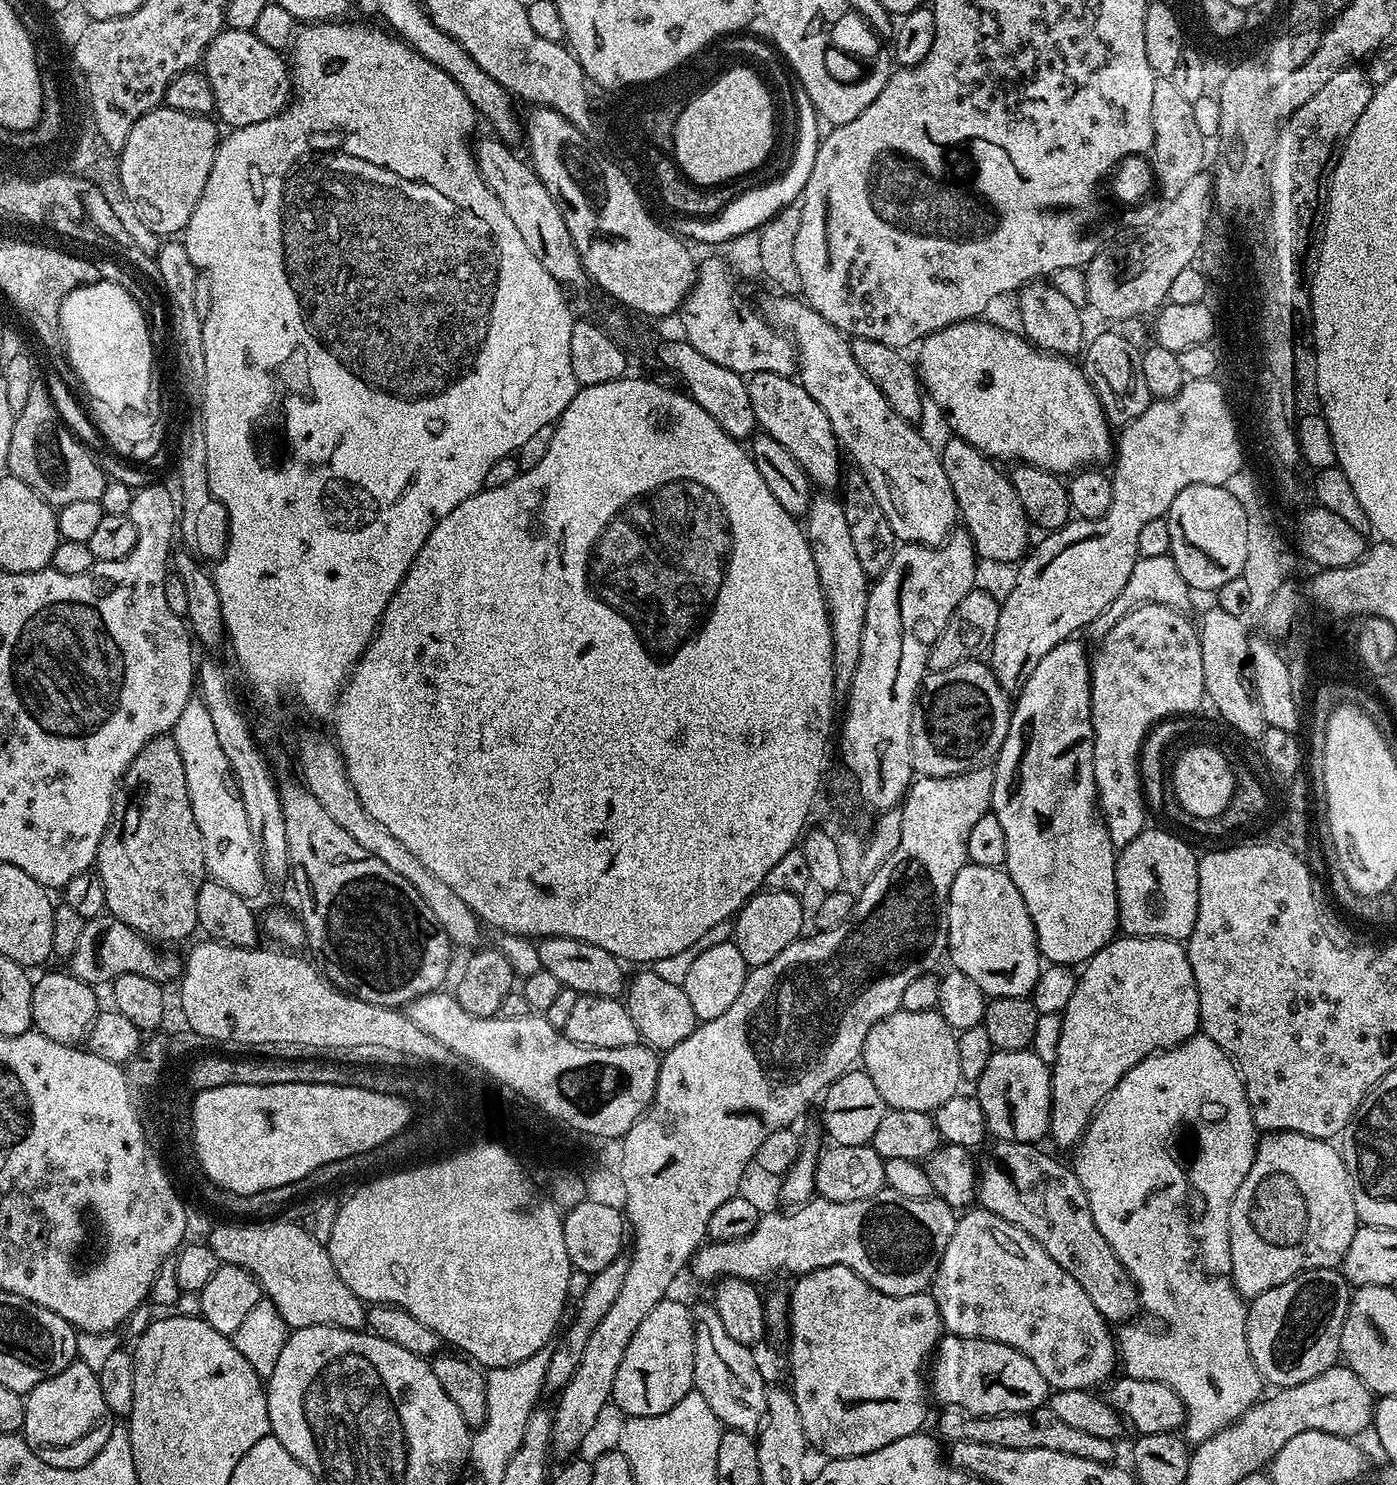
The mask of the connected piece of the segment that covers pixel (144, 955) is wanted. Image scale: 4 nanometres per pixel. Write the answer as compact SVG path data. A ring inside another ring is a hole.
M101 914L93 920L86 920L82 926L82 934L78 934L78 942L70 957L70 971L79 980L93 986L107 985L117 976L124 974L140 974L145 978L156 980L160 985L167 985L167 980L175 981L182 971L182 960L172 950L165 950L153 941L139 936L126 922L117 916Z

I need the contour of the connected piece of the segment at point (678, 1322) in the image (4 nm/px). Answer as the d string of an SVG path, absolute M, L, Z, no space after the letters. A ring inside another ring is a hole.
M665 1298L642 1318L626 1354L622 1354L622 1363L618 1366L618 1375L614 1378L611 1403L624 1411L625 1417L653 1416L666 1414L686 1394L694 1388L694 1322L692 1308L680 1300Z

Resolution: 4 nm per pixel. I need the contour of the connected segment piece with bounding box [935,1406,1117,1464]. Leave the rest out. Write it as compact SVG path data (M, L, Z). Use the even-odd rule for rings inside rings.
M951 1406L941 1407L939 1411L940 1417L936 1420L935 1431L948 1442L965 1440L986 1442L990 1446L999 1448L1062 1450L1070 1454L1078 1454L1078 1458L1090 1458L1094 1462L1103 1464L1117 1459L1115 1457L1117 1445L1113 1441L1097 1438L1095 1434L1085 1434L1082 1430L1074 1430L1074 1426L1066 1426L1066 1422L1062 1422L1062 1418L1058 1418L1046 1406L1035 1408L1032 1412L1008 1412L1004 1416L972 1416L962 1408Z

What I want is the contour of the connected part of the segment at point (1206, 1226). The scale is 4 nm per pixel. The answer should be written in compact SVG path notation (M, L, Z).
M1197 1034L1190 1037L1186 1042L1178 1046L1168 1048L1164 1052L1156 1052L1140 1060L1138 1066L1134 1066L1110 1090L1110 1094L1100 1103L1092 1121L1080 1143L1074 1149L1076 1157L1070 1160L1070 1167L1076 1173L1078 1182L1082 1182L1082 1190L1086 1190L1086 1198L1090 1198L1090 1214L1094 1214L1094 1226L1102 1230L1102 1238L1110 1244L1110 1250L1126 1266L1130 1278L1136 1283L1140 1291L1140 1303L1145 1313L1149 1312L1156 1321L1153 1324L1140 1324L1141 1322L1129 1322L1119 1329L1118 1332L1118 1360L1122 1365L1123 1375L1130 1378L1142 1378L1150 1382L1162 1382L1182 1398L1186 1419L1183 1431L1187 1439L1193 1445L1201 1444L1209 1440L1215 1432L1221 1432L1229 1424L1239 1420L1248 1408L1261 1399L1260 1384L1262 1377L1256 1364L1252 1361L1252 1355L1246 1342L1246 1318L1248 1309L1245 1297L1241 1296L1232 1286L1232 1267L1230 1266L1230 1230L1228 1219L1230 1218L1230 1206L1238 1186L1246 1178L1246 1174L1254 1171L1256 1164L1256 1145L1258 1143L1258 1129L1252 1111L1246 1098L1244 1083L1240 1077L1240 1071L1236 1069L1232 1058L1210 1037Z

